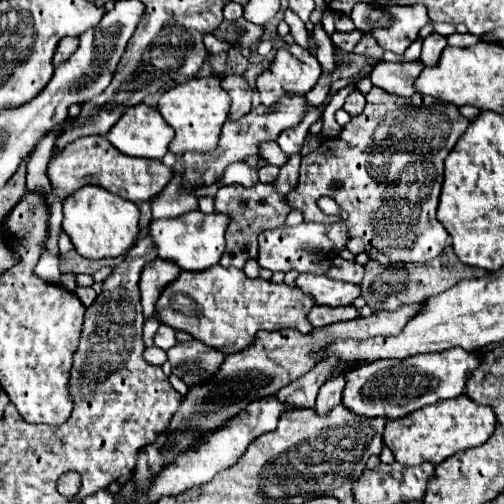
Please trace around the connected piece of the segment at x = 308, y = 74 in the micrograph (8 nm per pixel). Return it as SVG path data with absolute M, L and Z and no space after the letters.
M297 44L277 50L271 66L259 74L257 90L265 106L273 106L281 94L307 94L321 76L317 58Z

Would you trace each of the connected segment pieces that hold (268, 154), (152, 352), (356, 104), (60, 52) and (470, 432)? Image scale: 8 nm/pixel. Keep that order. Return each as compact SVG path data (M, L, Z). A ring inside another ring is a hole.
M265 142L261 148L261 156L275 166L283 166L287 162L287 154L281 152L281 148L277 146L277 142Z
M151 346L151 348L147 348L143 356L145 356L145 360L147 360L149 364L157 364L157 366L161 366L161 364L167 360L167 354L165 354L165 350L163 350L163 348L157 348L157 346Z
M353 90L353 92L345 98L343 110L347 110L351 116L355 116L355 114L359 114L359 112L363 110L363 106L365 106L365 94L363 94L361 90Z
M63 38L55 50L55 56L53 56L53 66L65 62L77 48L77 40L75 38Z
M465 394L459 398L449 398L447 402L437 402L435 406L425 406L423 410L415 410L415 414L407 414L407 418L389 420L385 424L383 442L395 454L395 460L403 466L417 466L421 462L439 464L447 456L481 446L489 440L495 428L495 412L491 406L479 406Z

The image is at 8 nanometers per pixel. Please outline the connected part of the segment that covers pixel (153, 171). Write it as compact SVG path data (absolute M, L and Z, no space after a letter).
M85 136L77 142L71 142L59 152L47 166L47 176L51 180L51 186L59 198L67 198L77 188L85 184L97 184L125 200L131 200L135 204L141 204L149 200L151 196L159 194L169 180L173 178L173 168L165 166L161 160L149 160L149 158L131 158L125 154L119 154L111 142L103 136Z

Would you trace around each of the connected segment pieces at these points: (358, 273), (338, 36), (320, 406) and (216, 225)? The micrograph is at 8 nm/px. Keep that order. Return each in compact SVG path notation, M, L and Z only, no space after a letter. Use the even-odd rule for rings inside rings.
M345 260L343 266L331 266L325 276L335 278L335 280L343 280L343 282L351 282L351 284L359 284L363 278L363 266Z
M353 30L353 32L333 32L331 34L333 44L339 46L339 48L343 48L343 50L347 50L347 52L351 52L355 48L355 44L359 42L359 38L361 38L359 30Z
M343 376L327 380L327 382L321 386L321 390L319 390L319 398L317 398L317 404L315 404L315 412L317 412L317 414L327 414L327 412L331 412L337 404L341 404L343 386L345 386L345 378L343 378Z
M193 210L191 214L183 214L171 220L153 220L149 224L151 238L155 238L155 248L159 250L159 258L171 260L179 264L179 268L189 272L201 272L213 264L219 264L221 254L225 250L225 232L227 232L227 214L205 214L201 210Z

